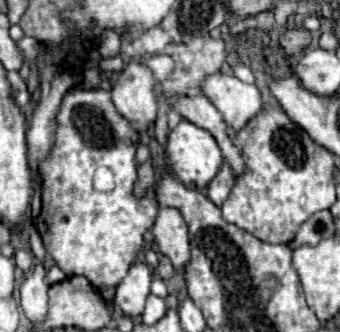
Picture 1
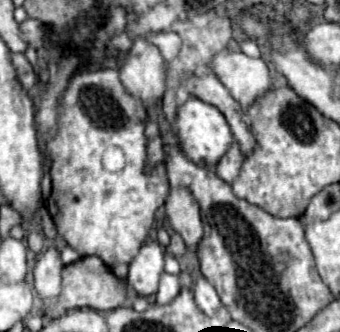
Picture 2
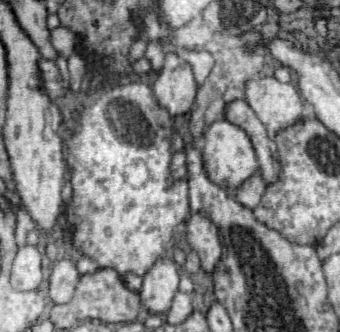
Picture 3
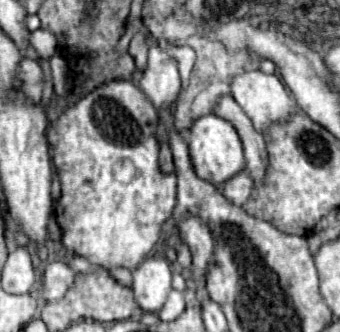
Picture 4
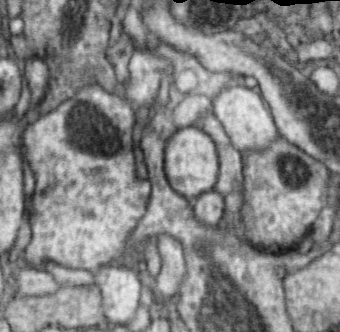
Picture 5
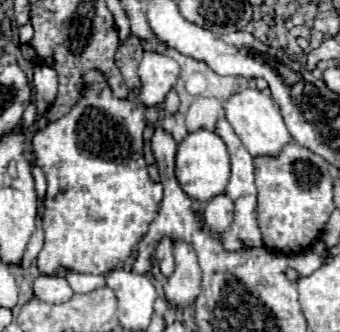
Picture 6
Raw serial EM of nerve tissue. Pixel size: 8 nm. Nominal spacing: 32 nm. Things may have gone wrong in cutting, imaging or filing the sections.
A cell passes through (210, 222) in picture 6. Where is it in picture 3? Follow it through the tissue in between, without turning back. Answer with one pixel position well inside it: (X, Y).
(250, 195)

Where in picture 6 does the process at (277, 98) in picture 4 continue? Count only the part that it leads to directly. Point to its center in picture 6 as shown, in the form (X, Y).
(258, 121)

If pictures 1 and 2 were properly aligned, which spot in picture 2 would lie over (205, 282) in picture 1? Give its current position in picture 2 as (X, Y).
(217, 259)

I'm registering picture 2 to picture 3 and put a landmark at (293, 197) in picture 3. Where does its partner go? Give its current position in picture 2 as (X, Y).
(272, 170)

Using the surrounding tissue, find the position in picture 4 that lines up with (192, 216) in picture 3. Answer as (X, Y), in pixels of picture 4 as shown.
(181, 211)

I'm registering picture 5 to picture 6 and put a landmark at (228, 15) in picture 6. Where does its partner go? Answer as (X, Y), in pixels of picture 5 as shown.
(220, 12)

